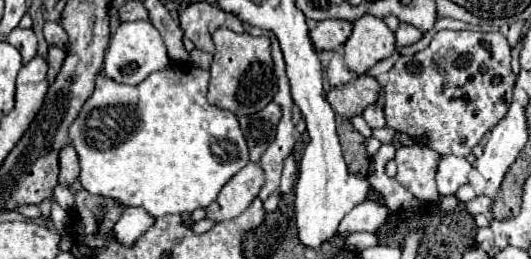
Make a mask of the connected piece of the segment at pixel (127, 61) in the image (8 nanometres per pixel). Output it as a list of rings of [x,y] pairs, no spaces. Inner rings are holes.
[[[137,20],[137,22],[123,22],[117,28],[117,32],[111,36],[103,62],[103,74],[105,78],[111,78],[121,84],[139,84],[151,72],[163,70],[167,66],[169,66],[169,56],[163,38],[149,20]]]

